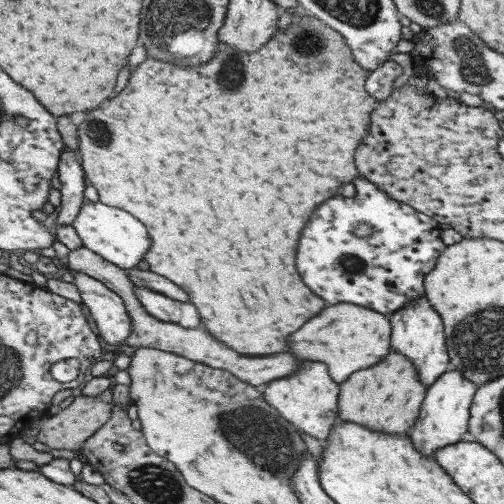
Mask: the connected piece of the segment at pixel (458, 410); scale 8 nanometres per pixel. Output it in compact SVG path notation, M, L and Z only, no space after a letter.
M453 368L438 377L438 380L432 386L427 387L418 419L415 421L414 430L409 436L412 444L414 444L414 450L426 459L434 458L436 452L441 450L440 448L467 439L470 410L476 390L476 384L466 380L462 376L462 372Z

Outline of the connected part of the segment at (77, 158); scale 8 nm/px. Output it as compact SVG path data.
M66 145L59 168L62 182L62 205L57 218L58 226L70 226L86 205L86 185L88 174L83 164L83 156Z

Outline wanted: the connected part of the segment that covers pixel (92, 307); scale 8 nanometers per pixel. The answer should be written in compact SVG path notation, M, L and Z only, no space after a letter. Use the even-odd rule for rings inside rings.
M68 258L59 261L65 270L74 271L74 284L78 286L83 302L94 317L99 332L115 351L130 351L126 345L128 338L134 334L132 316L126 305L126 299L113 287L93 275L73 270Z

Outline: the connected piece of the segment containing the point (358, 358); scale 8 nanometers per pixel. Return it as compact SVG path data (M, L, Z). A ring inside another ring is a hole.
M352 302L327 305L326 314L318 314L306 330L294 334L294 352L302 360L326 363L334 381L344 382L354 373L370 368L388 356L391 348L390 317Z

